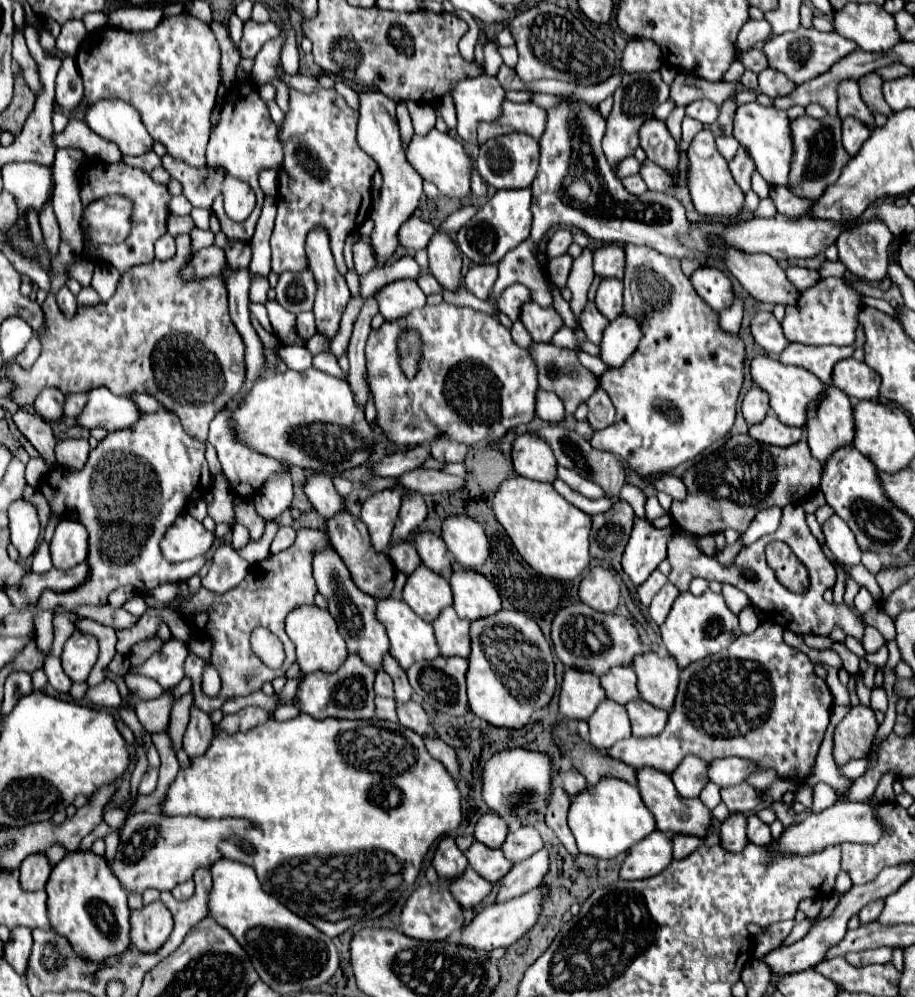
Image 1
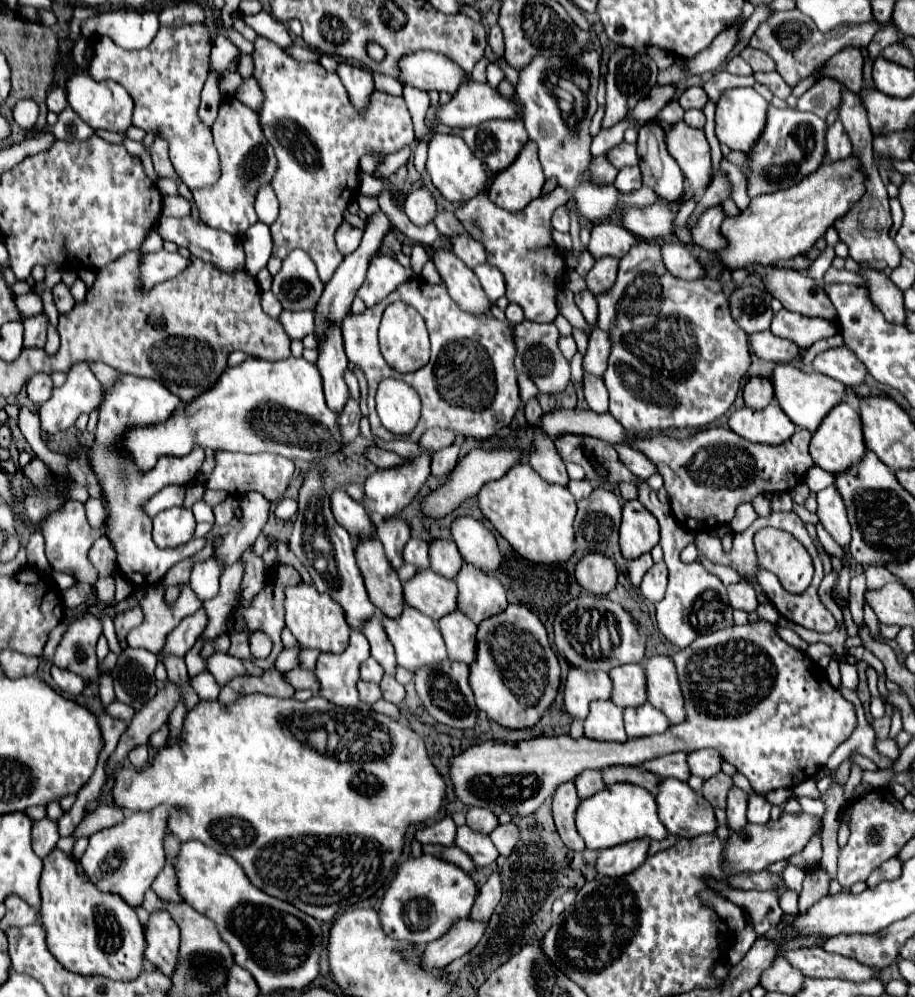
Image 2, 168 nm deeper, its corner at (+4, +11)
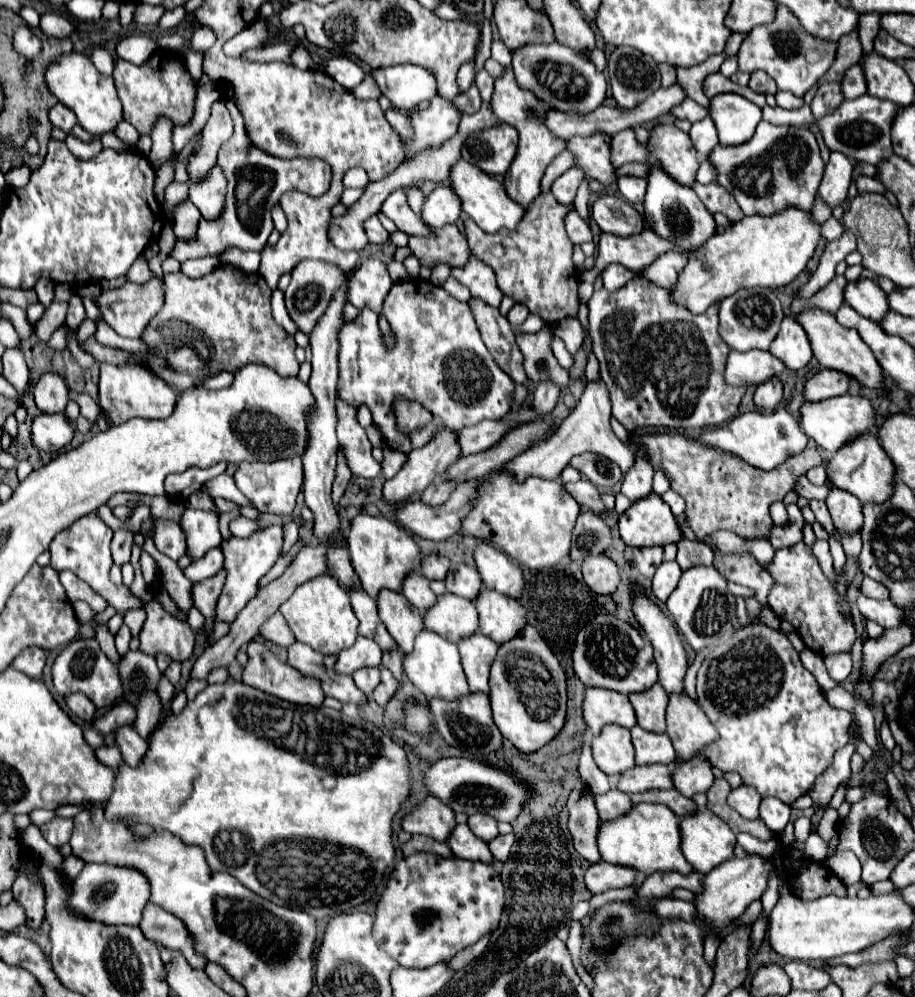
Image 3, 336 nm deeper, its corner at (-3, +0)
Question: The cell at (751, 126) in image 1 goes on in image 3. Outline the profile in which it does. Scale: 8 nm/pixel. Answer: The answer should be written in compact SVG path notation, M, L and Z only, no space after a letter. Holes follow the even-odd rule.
M723 94L711 98L711 118L723 146L745 144L753 138L761 122L761 108L739 94Z

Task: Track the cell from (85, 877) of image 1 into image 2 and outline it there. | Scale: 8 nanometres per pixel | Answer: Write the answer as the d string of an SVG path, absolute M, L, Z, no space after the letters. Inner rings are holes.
M54 849L42 861L44 861L44 869L40 879L40 895L42 895L40 921L46 929L48 949L56 957L56 961L60 961L64 969L80 975L100 975L112 981L136 979L144 969L144 949L146 949L144 929L138 921L136 911L130 909L120 897L98 891L96 885L92 885L86 877L78 873L80 871L78 861L72 855L66 855L60 849Z

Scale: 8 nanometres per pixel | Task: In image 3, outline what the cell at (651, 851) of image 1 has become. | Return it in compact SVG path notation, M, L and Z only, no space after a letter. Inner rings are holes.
M597 862L585 874L585 884L593 894L611 890L611 888L627 888L635 880L635 868L623 868L617 864Z

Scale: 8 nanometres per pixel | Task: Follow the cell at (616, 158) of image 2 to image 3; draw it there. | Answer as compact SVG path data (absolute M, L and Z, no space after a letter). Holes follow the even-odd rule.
M593 132L591 136L575 136L567 142L567 148L577 156L587 176L601 184L617 184L617 166L611 164L611 136L605 132Z

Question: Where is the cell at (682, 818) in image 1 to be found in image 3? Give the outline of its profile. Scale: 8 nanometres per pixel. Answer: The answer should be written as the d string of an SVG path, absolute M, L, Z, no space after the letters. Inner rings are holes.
M697 808L693 814L683 816L679 830L683 856L697 872L707 874L723 860L733 858L735 834L707 808Z

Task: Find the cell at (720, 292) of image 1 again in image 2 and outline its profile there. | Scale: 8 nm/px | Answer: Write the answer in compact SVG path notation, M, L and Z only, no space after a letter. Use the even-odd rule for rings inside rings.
M664 243L660 247L666 269L680 279L704 277L704 269L696 257L682 243Z

